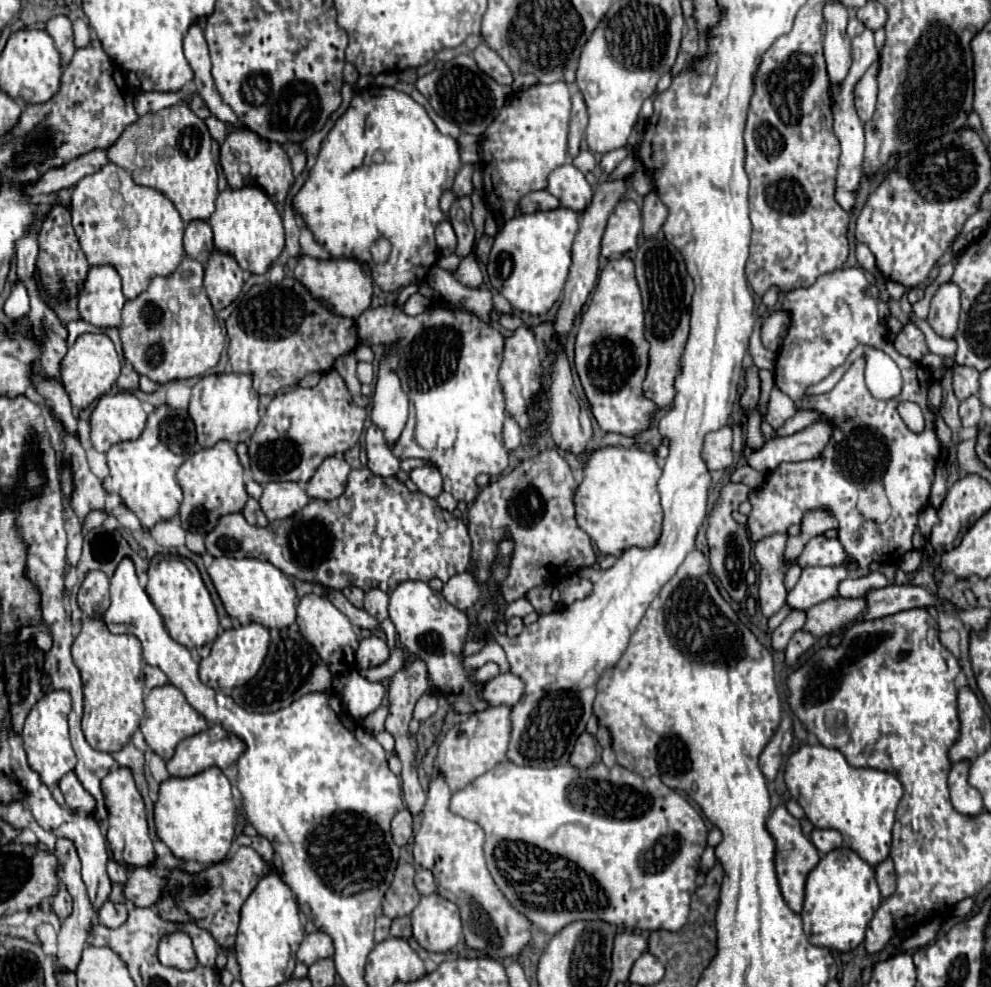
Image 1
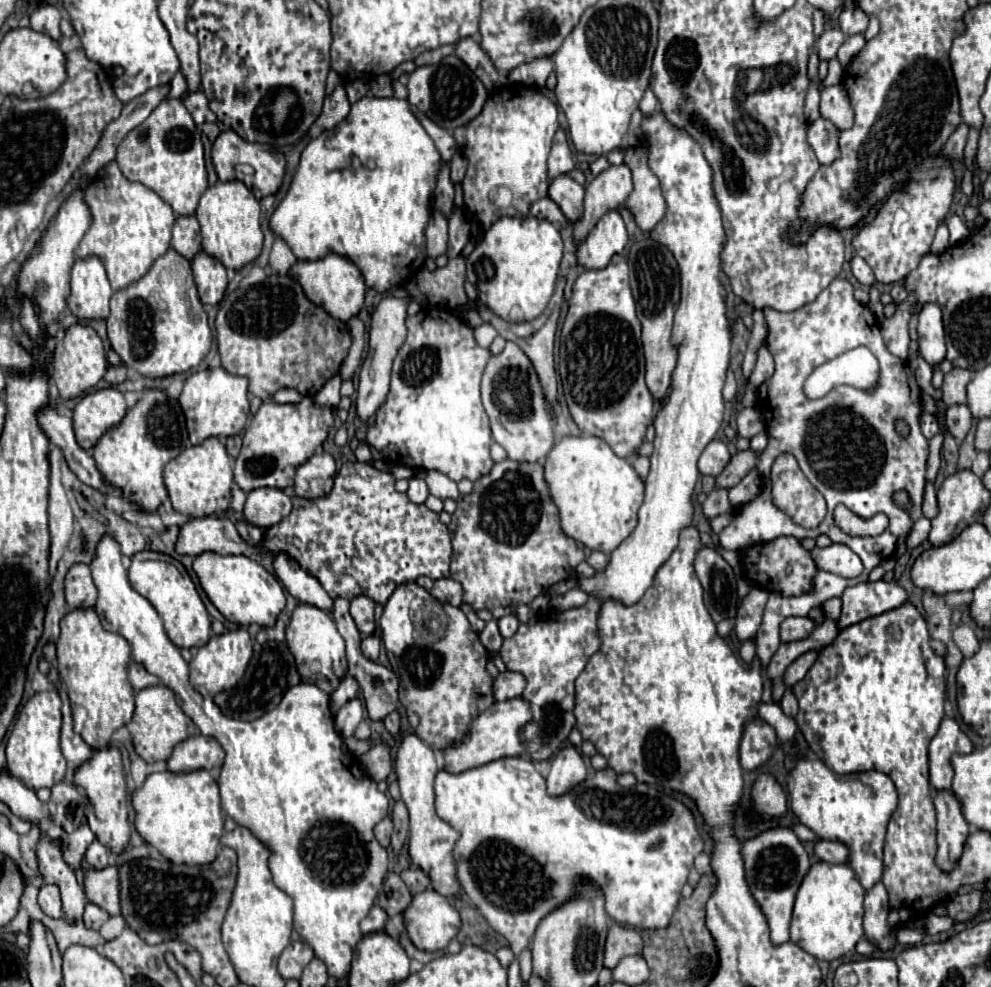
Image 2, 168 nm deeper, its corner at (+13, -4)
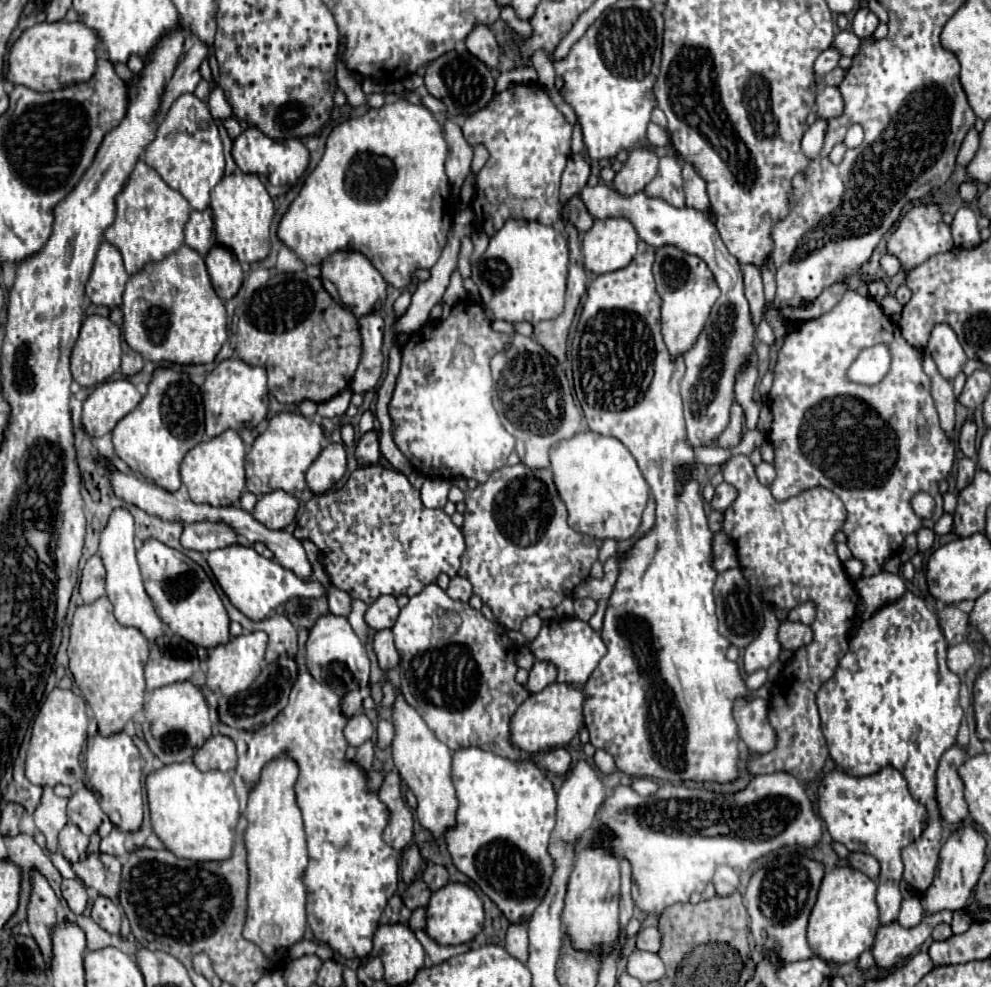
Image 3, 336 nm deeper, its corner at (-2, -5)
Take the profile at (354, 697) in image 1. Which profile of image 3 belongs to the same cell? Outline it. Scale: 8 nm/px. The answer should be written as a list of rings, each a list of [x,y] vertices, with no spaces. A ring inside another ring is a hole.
[[[365,713],[353,715],[345,725],[345,739],[353,747],[359,747],[361,743],[365,743],[371,735],[373,735],[373,725]]]

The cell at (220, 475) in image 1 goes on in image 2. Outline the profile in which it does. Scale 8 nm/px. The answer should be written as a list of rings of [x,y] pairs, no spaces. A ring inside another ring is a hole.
[[[206,438],[202,444],[180,452],[164,466],[164,484],[174,510],[198,518],[226,512],[230,508],[230,486],[234,483],[233,464],[234,459],[228,456],[220,438]]]

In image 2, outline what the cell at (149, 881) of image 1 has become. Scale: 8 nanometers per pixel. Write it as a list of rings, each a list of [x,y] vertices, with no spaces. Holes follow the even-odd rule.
[[[106,866],[106,868],[90,868],[84,870],[84,882],[82,882],[84,894],[88,902],[104,908],[110,916],[120,914],[120,896],[118,896],[118,868]]]

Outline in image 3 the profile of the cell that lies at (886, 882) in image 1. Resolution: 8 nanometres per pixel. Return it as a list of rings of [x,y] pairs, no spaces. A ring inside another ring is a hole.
[[[939,911],[934,915],[925,915],[916,927],[901,927],[899,921],[891,921],[885,925],[879,925],[875,945],[871,949],[877,965],[881,969],[891,969],[897,965],[903,965],[905,959],[919,951],[923,941],[931,936],[933,927],[939,923],[951,923],[953,913],[951,911]]]

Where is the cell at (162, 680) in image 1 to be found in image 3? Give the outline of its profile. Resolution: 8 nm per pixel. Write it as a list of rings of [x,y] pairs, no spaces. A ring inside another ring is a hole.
[[[167,635],[151,645],[151,655],[145,665],[147,691],[163,685],[191,679],[199,671],[197,649],[179,635]]]

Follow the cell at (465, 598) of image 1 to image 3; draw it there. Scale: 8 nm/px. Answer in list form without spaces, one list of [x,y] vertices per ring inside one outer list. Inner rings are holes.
[[[453,577],[449,587],[447,587],[447,595],[451,599],[459,599],[459,601],[469,601],[473,591],[471,591],[471,583],[465,579],[465,577]]]

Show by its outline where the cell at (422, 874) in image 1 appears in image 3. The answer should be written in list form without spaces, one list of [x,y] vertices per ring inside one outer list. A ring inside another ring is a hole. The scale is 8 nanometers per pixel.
[[[431,865],[431,867],[427,867],[427,869],[423,871],[421,879],[427,881],[427,885],[429,885],[431,891],[437,891],[437,889],[441,889],[443,885],[449,883],[449,875],[447,875],[447,869],[445,869],[443,865]]]

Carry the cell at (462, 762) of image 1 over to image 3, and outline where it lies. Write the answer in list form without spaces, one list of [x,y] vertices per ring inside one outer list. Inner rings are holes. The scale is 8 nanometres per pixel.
[[[563,683],[547,685],[543,691],[529,695],[527,701],[523,701],[523,705],[519,705],[515,715],[511,717],[511,743],[529,755],[569,743],[583,725],[581,705],[583,705],[583,691],[577,691],[571,685]]]

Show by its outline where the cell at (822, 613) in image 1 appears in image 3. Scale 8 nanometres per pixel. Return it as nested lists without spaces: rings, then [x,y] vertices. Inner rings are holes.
[[[783,621],[779,627],[779,641],[785,649],[799,649],[803,645],[809,645],[813,641],[813,631],[809,625],[803,623],[791,623]]]

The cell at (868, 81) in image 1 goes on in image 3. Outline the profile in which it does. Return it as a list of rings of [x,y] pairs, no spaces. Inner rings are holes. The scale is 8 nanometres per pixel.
[[[825,87],[817,95],[817,113],[821,119],[827,119],[827,121],[831,117],[839,117],[839,113],[843,113],[843,97],[839,97],[837,87]]]

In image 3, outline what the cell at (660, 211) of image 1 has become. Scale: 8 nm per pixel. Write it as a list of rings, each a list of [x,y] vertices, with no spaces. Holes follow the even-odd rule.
[[[661,157],[659,159],[659,171],[655,179],[645,187],[647,197],[659,197],[675,207],[685,207],[683,199],[683,179],[681,179],[681,167],[675,161],[675,157]]]

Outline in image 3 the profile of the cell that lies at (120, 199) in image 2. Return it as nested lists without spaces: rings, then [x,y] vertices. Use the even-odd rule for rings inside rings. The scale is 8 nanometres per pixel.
[[[141,159],[131,171],[129,181],[121,189],[121,193],[115,197],[115,205],[117,215],[113,225],[105,229],[105,241],[119,249],[125,263],[125,271],[129,275],[139,273],[139,269],[143,269],[143,265],[147,265],[149,261],[161,261],[163,257],[179,249],[179,245],[183,245],[183,229],[187,217],[191,215],[191,205],[179,191],[171,189]]]

